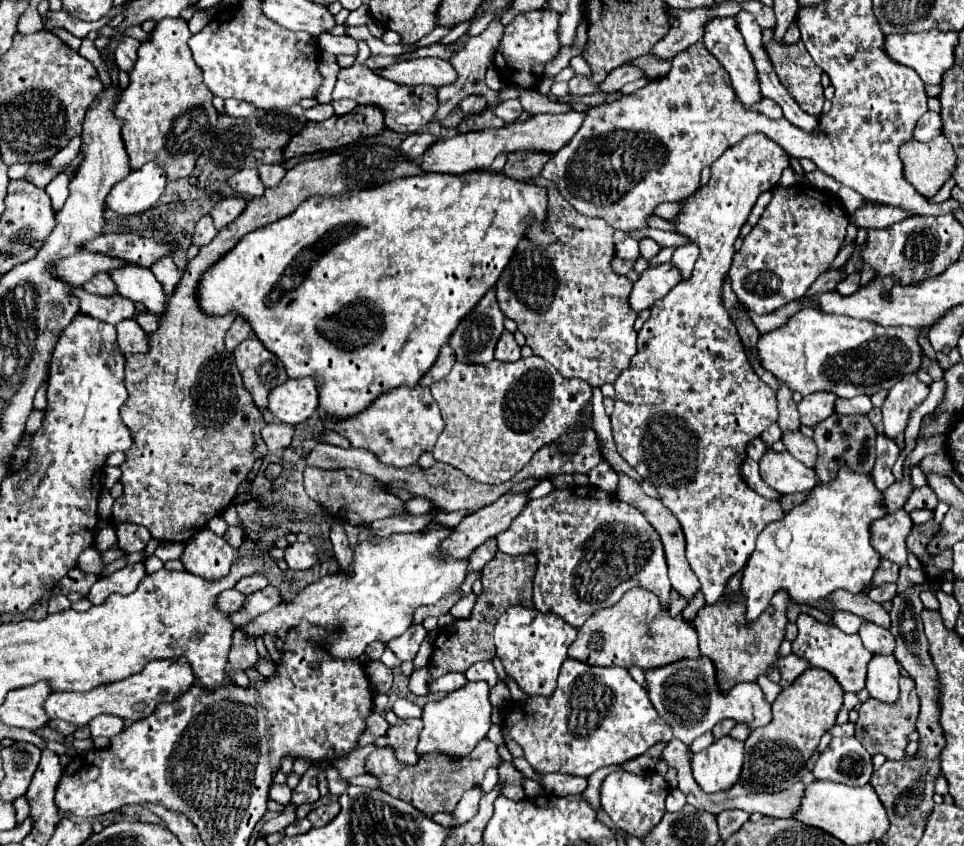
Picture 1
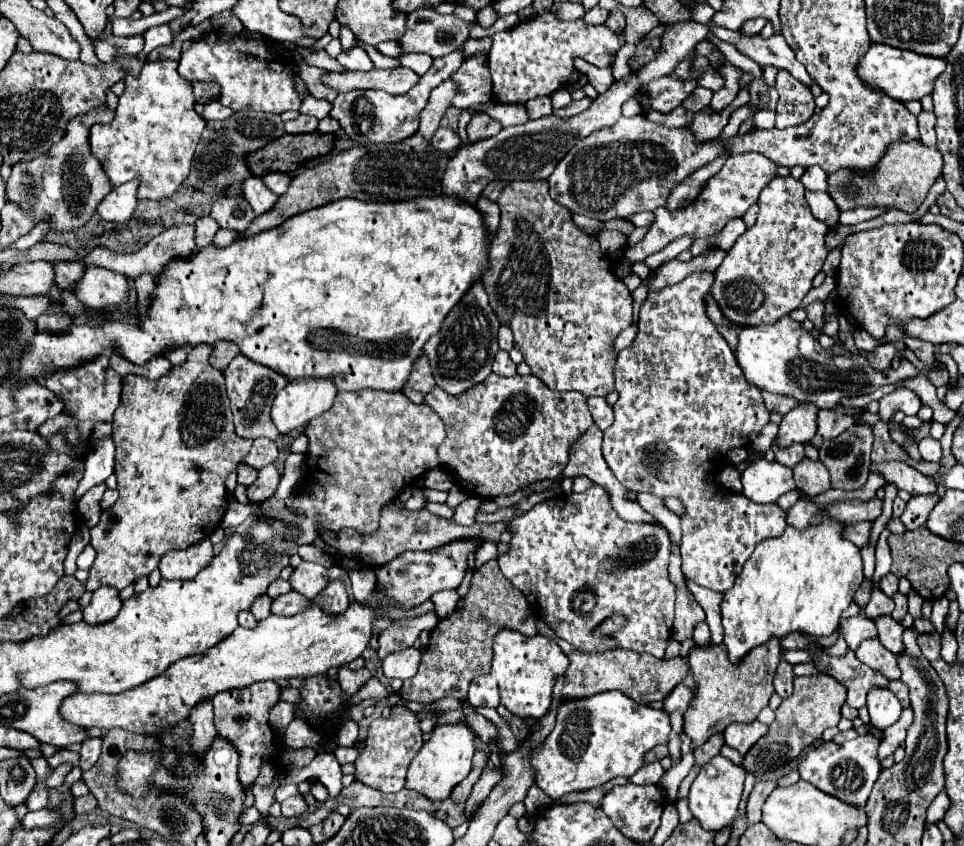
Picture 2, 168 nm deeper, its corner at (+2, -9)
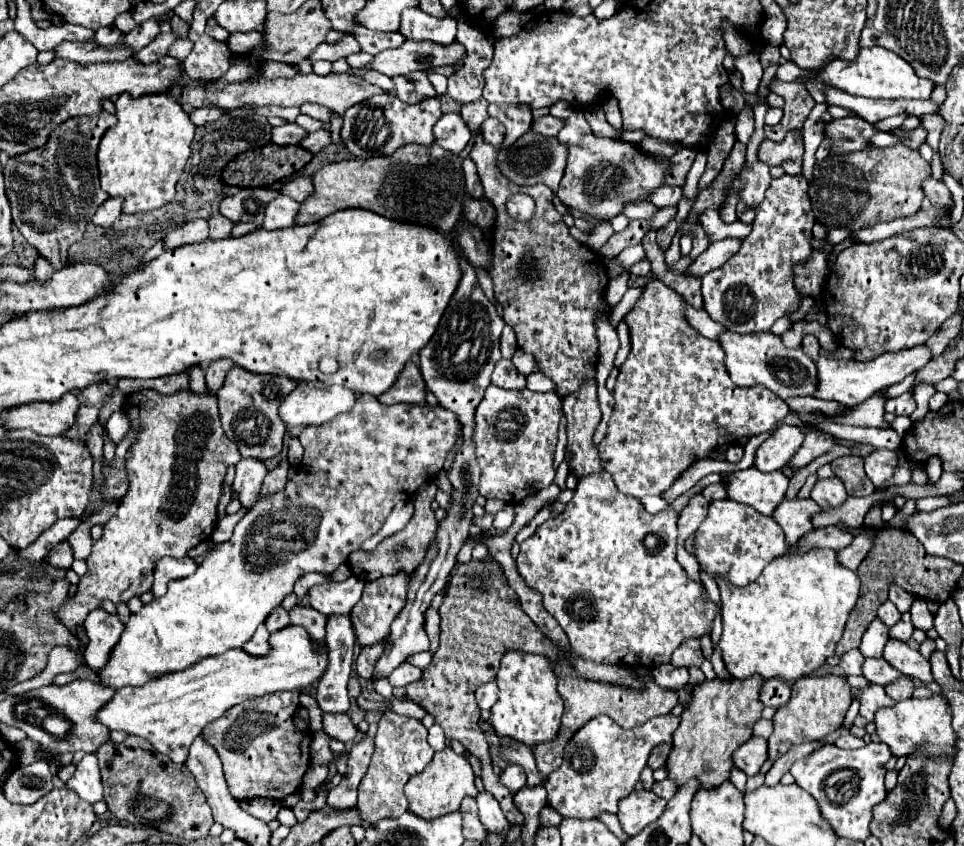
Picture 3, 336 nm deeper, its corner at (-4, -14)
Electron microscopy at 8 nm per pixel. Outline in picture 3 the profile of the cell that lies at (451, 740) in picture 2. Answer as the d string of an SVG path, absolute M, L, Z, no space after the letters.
M445 748L433 756L431 764L421 774L411 776L409 784L405 786L405 796L409 800L407 812L411 812L423 820L433 820L433 818L459 810L461 800L465 796L477 796L477 792L479 790L475 788L473 770L471 770L467 758L455 754L451 748Z

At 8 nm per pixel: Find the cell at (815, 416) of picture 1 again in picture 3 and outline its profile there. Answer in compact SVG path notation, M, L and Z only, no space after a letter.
M783 424L757 448L753 466L761 472L781 470L793 456L793 452L797 452L801 442L803 442L803 432L799 430L799 426Z

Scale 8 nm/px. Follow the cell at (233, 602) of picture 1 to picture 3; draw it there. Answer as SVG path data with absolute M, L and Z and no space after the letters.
M261 624L259 628L257 628L257 632L253 634L253 638L247 642L247 644L243 644L241 648L247 652L247 654L251 654L251 656L267 656L269 652L271 652L271 644L269 644L269 630L265 628L265 624Z

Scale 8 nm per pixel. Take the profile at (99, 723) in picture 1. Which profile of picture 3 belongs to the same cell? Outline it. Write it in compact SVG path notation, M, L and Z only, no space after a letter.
M85 754L85 758L77 766L77 772L67 782L67 786L91 804L103 800L101 774L99 774L99 766L97 766L97 760L95 760L93 754Z

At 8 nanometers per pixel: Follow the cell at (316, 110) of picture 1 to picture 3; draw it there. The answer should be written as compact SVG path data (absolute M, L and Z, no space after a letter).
M283 124L279 128L271 128L271 142L279 144L279 146L289 146L289 144L299 144L299 140L305 136L307 132L297 126L297 124Z

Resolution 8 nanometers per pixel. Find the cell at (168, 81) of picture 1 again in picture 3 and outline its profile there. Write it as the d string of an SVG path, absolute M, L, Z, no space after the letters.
M173 88L171 94L147 94L141 98L131 98L121 94L115 100L117 124L109 128L97 150L97 168L101 190L111 198L123 198L123 214L149 212L165 206L175 196L175 184L183 174L183 168L191 156L191 140L195 134L195 124L189 120L189 114L183 112L179 100L179 88Z

